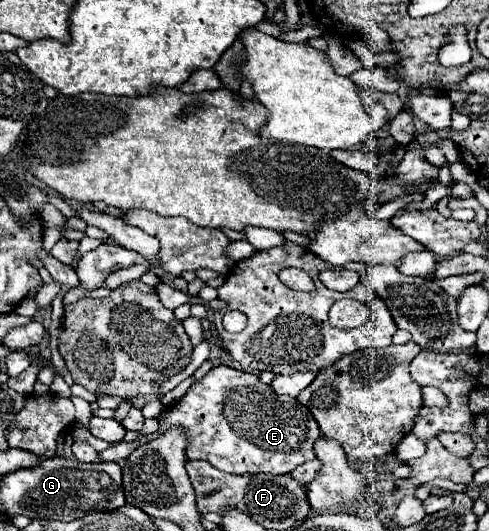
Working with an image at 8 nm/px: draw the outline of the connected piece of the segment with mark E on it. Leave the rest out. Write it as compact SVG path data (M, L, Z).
M217 366L211 368L201 382L195 382L185 396L181 396L169 414L161 420L159 432L145 436L141 442L119 442L103 452L99 452L99 460L125 460L137 446L149 442L151 438L157 438L163 430L169 430L173 426L183 426L187 430L189 446L187 446L187 458L189 460L207 460L215 468L227 472L227 474L255 474L255 472L271 472L271 474L289 474L295 470L295 466L301 466L303 462L309 462L315 458L315 442L321 436L321 430L313 418L313 414L293 396L279 396L271 390L271 386L263 384L257 374L233 370L229 366Z

